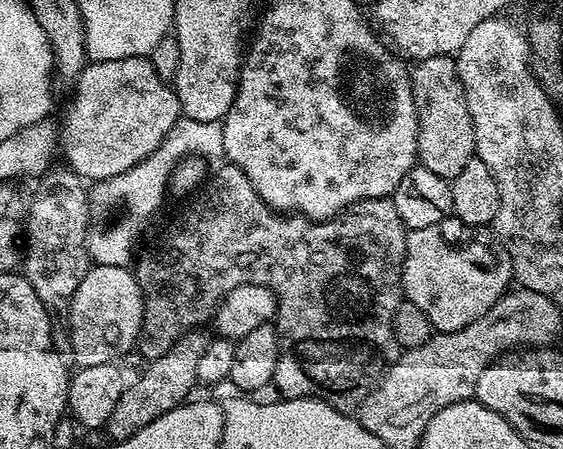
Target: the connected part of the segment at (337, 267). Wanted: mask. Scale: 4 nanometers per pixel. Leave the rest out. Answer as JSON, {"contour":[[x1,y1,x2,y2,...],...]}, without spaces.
{"contour":[[226,163,223,173,216,177,212,185,201,194,200,201,184,213,184,221,176,221,148,253,144,253,144,261,141,262,136,281,140,284,140,294,144,296,144,318,140,324,140,336,138,338,138,353,144,356,145,362,158,359,174,347,174,343,183,333,193,332,204,320,213,316,214,310,230,289,239,285,261,285,272,290,276,295,276,315,274,324,279,340,282,342,280,347,280,357,276,361,276,370,272,376,273,382,281,398,298,399,299,397,318,397,332,405,338,411,351,414,359,410,360,404,380,386,382,378,388,374,388,368,400,358,401,347,394,339,394,311,398,311,402,300,402,290,400,288,400,267,404,264,404,239,406,236,406,226,404,220,398,215,398,211,393,207,391,200,386,197,361,201,359,205,349,208,347,211,329,217,327,221,312,221,309,217,299,215,285,215,275,209,268,208,263,199,254,189,254,183,241,171,237,165]]}

